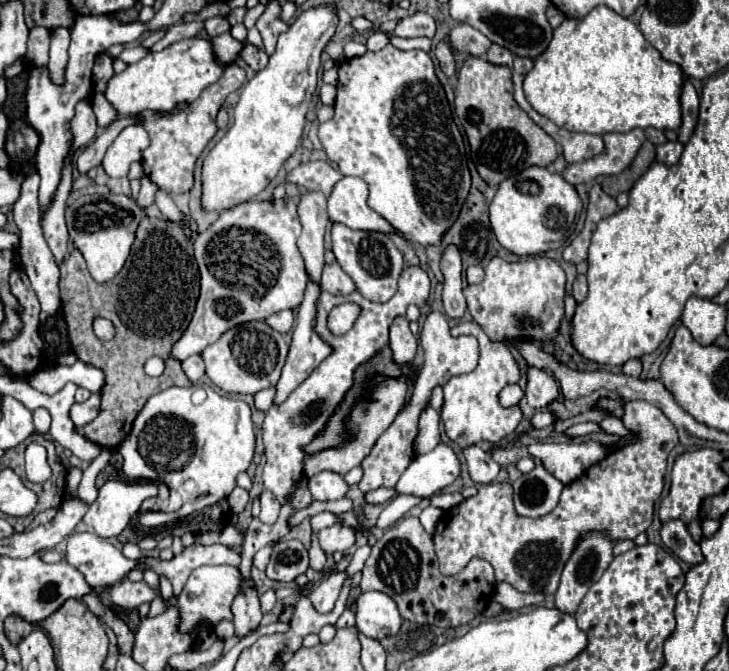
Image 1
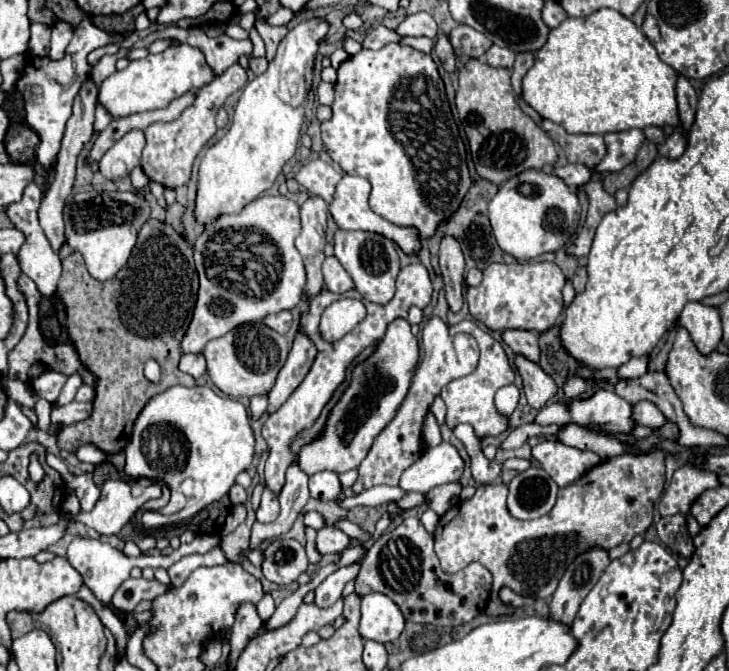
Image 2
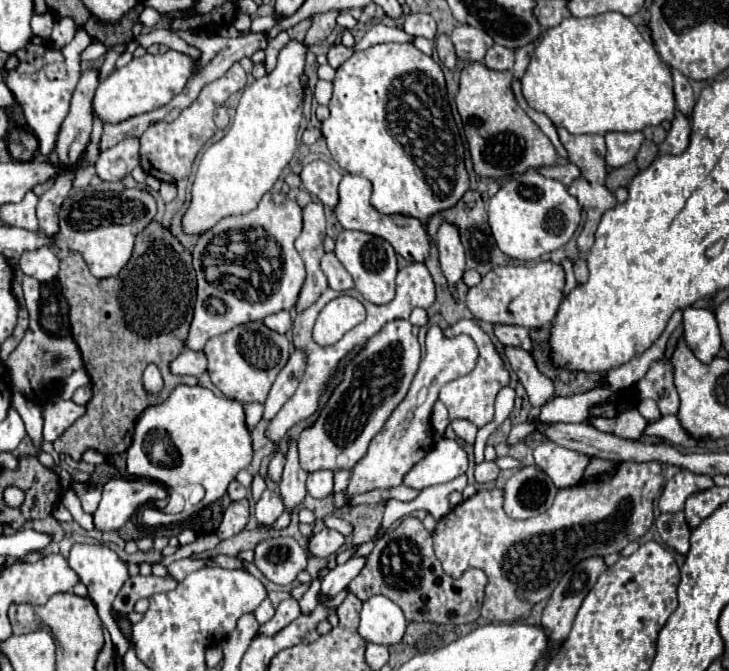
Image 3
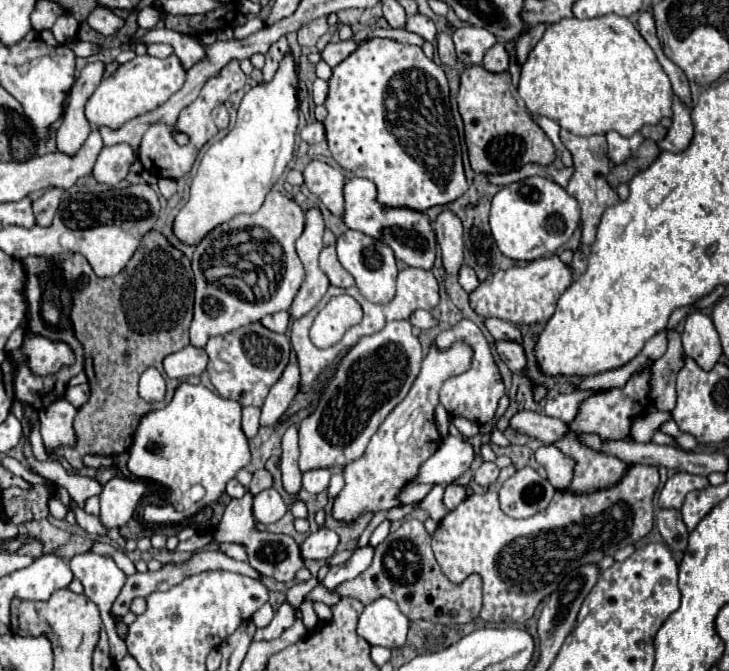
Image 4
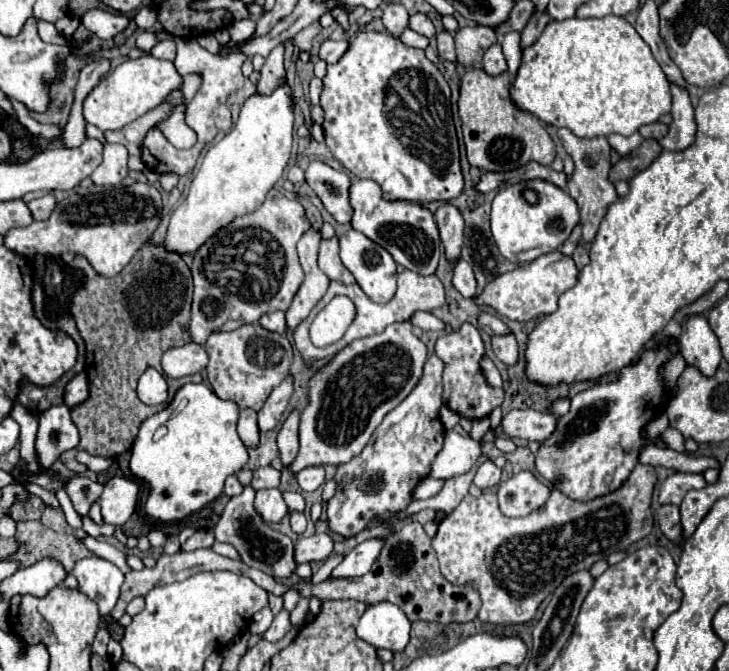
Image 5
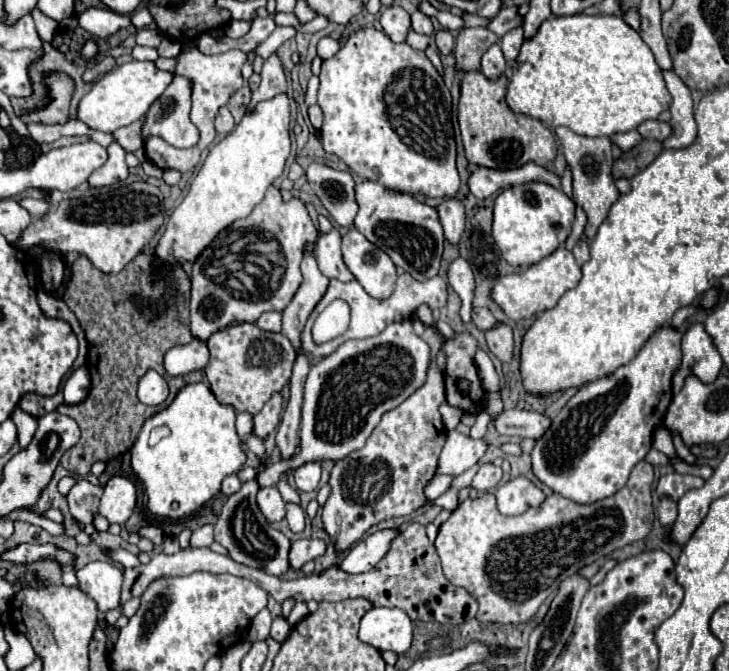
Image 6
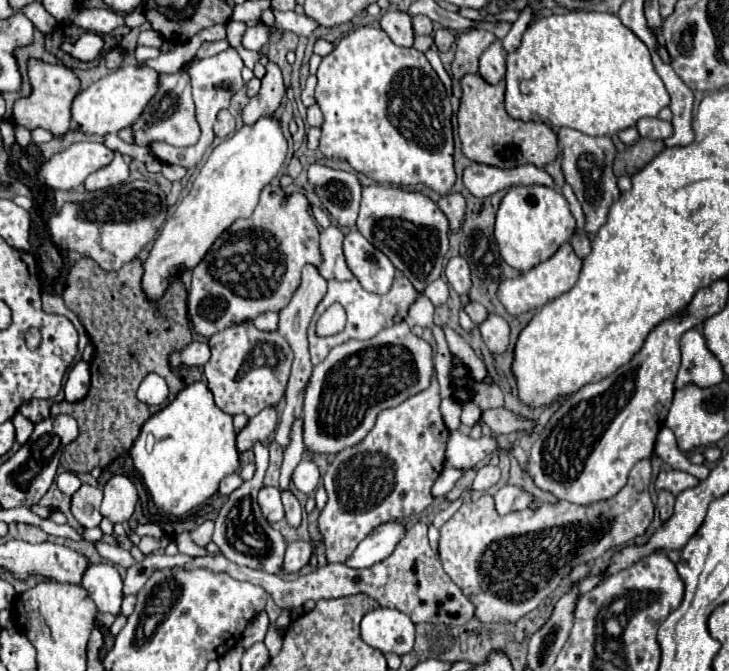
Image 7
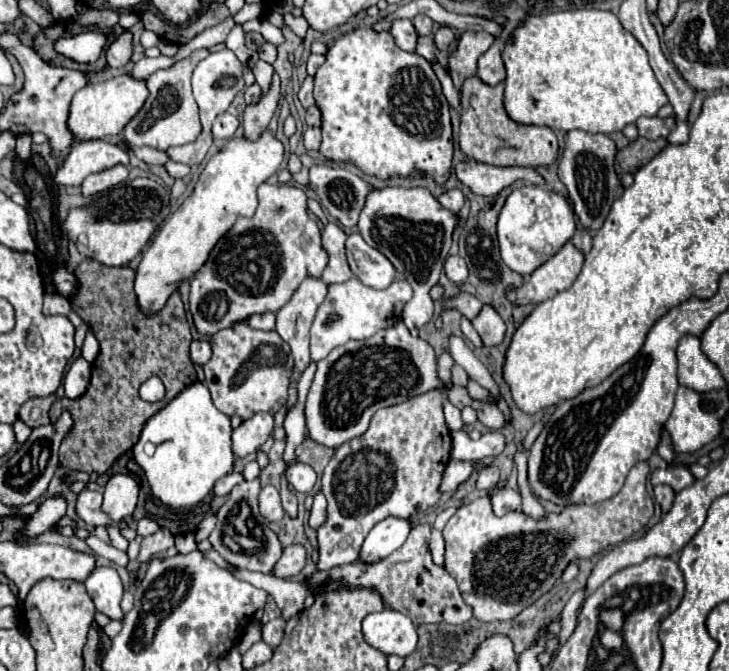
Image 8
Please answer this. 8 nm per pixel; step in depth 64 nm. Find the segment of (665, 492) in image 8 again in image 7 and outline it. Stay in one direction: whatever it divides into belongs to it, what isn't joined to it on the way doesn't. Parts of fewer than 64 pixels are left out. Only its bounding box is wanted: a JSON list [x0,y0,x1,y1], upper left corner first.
[656,490,674,522]

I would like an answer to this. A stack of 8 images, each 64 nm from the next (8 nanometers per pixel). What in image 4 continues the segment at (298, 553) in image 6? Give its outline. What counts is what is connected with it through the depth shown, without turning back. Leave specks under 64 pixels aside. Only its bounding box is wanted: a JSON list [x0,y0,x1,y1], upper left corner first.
[300,528,338,562]

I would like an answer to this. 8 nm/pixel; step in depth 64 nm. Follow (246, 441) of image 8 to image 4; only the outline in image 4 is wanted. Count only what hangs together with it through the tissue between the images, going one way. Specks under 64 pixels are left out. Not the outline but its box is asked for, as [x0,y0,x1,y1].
[260,364,300,426]

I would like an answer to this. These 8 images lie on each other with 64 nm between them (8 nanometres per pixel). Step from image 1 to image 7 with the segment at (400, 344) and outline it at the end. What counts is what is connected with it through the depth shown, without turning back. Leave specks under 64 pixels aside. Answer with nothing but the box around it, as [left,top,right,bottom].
[304,322,434,454]

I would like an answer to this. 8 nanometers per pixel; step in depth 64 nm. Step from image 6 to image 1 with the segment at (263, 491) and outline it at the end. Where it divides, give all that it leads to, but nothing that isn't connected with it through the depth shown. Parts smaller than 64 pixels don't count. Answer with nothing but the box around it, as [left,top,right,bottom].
[258,490,280,524]

